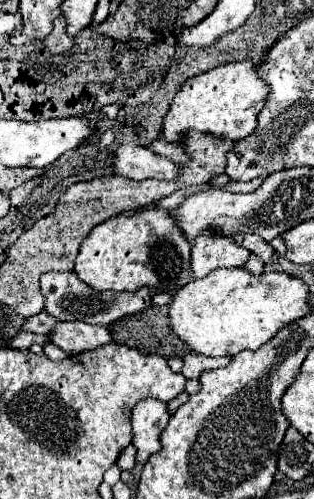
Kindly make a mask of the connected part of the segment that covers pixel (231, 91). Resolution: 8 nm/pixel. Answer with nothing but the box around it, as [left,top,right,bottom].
[163,58,269,142]

